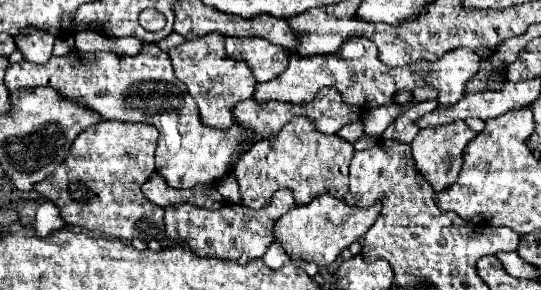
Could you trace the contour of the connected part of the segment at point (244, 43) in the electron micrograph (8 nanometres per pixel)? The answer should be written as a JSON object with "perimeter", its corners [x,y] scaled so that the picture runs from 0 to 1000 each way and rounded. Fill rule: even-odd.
{"perimeter":[[[416,131],[416,179],[431,207],[449,207],[464,234],[464,255],[475,283],[497,283],[512,269],[534,207],[530,172],[505,159],[482,131]]]}

